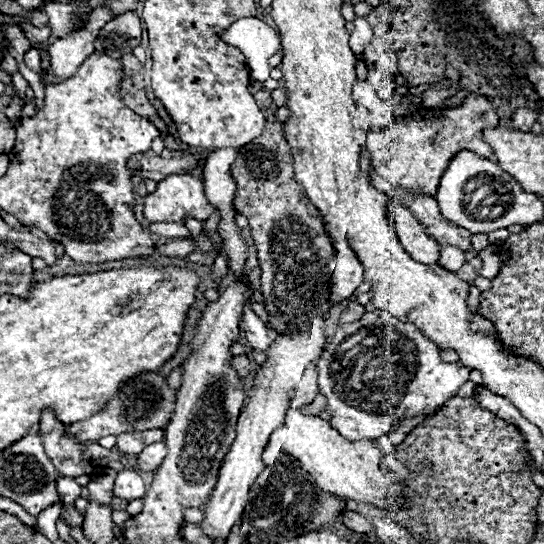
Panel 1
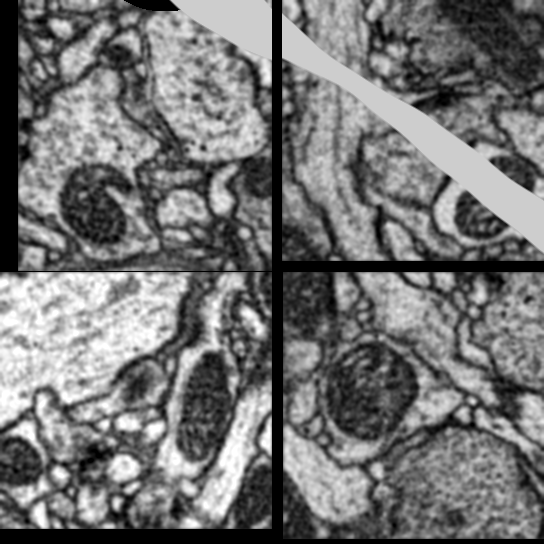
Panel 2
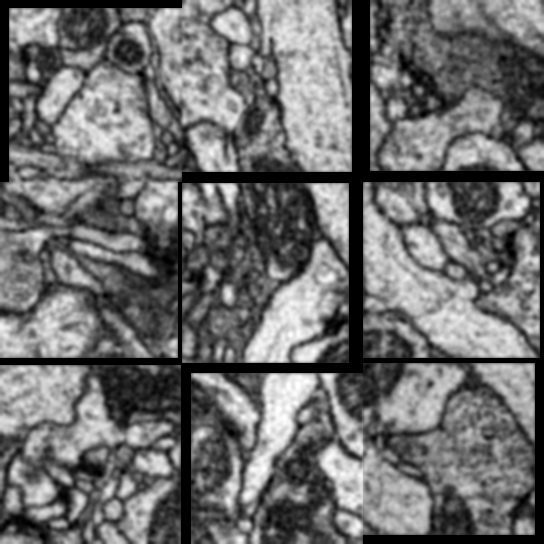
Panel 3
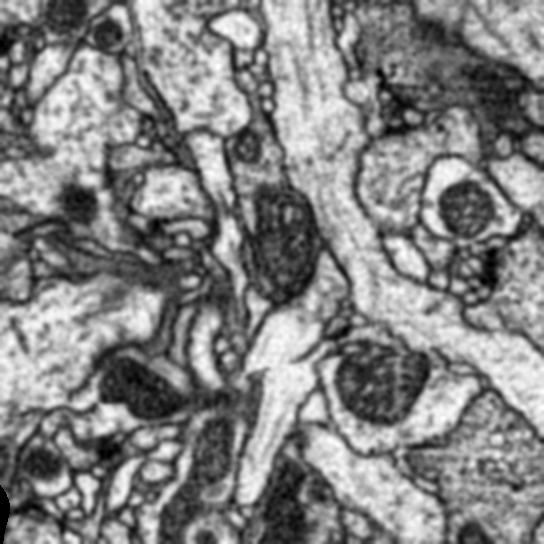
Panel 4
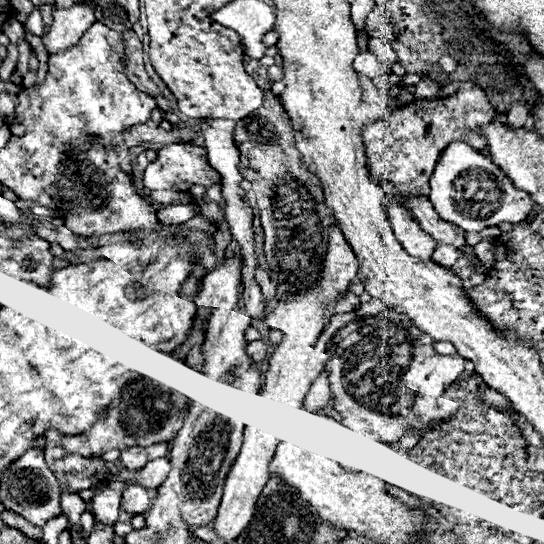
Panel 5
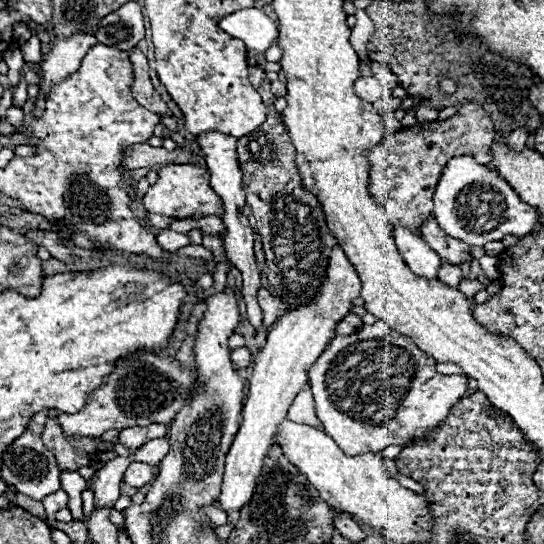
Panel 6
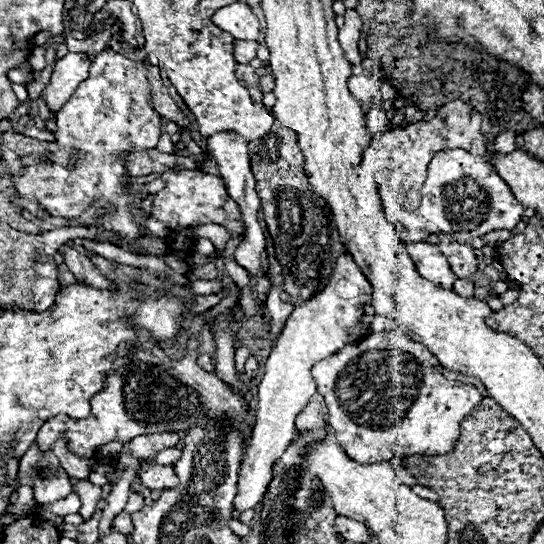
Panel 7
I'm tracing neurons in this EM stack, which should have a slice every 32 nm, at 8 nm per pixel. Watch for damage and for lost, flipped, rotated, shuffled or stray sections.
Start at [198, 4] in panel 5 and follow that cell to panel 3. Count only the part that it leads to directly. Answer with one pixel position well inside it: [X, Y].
[190, 65]

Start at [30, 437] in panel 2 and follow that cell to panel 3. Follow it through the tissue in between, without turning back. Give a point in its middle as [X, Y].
[39, 489]

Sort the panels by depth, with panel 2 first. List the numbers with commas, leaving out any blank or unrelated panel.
2, 1, 5, 6, 4, 7, 3

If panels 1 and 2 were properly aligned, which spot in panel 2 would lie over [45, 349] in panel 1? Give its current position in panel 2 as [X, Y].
[43, 331]

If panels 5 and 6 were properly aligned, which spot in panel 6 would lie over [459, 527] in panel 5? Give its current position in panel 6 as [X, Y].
[454, 512]

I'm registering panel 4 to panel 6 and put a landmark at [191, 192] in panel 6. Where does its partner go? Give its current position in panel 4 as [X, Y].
[179, 193]

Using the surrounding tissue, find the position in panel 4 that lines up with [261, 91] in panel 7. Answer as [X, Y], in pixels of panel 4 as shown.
[259, 98]

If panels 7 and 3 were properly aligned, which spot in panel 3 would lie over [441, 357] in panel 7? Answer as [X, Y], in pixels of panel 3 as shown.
[430, 336]

